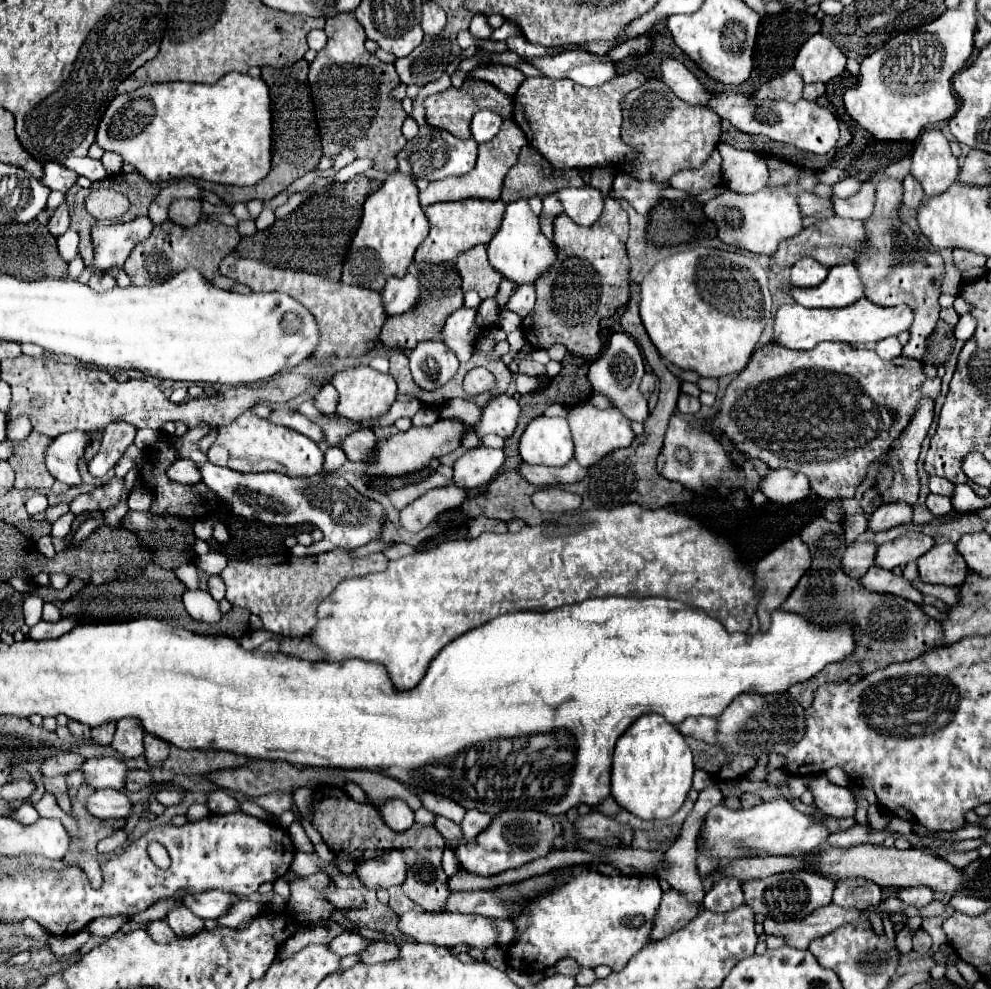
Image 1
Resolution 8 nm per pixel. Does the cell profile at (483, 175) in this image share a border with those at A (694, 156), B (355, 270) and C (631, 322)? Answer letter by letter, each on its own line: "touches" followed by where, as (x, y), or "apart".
A: apart
B: touches (419, 201)
C: apart

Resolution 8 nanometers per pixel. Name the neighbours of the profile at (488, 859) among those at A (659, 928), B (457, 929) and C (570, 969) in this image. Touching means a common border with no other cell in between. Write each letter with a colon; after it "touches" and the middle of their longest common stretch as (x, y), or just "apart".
A: apart
B: apart
C: apart

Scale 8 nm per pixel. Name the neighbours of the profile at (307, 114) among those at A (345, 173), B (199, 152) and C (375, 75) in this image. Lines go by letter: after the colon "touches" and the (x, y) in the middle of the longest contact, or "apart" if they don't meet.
A: apart
B: touches (271, 141)
C: touches (314, 111)

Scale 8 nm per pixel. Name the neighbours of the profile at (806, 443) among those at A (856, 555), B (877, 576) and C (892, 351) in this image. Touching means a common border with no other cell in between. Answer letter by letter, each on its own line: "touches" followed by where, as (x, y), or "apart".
A: apart
B: apart
C: touches (885, 358)

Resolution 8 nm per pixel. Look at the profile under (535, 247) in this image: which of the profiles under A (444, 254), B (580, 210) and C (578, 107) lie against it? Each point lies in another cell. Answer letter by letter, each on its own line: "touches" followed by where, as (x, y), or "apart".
A: touches (499, 225)
B: apart
C: apart

